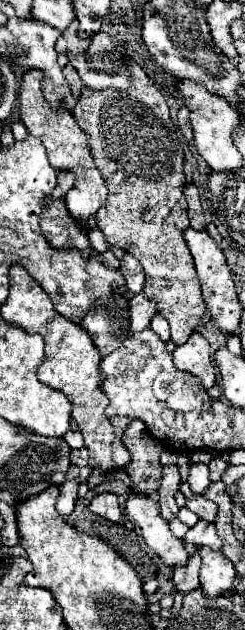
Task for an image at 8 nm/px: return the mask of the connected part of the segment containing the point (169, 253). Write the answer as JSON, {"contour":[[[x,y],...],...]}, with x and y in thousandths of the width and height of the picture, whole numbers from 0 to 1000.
{"contour":[[[343,138],[294,175],[441,295],[441,317],[392,337],[392,352],[441,387],[571,413],[596,432],[596,470],[637,479],[645,498],[686,508],[702,543],[751,546],[816,514],[841,483],[784,403],[743,375],[776,356],[743,308],[759,289],[743,279],[751,241],[727,222],[727,200],[694,187],[678,159],[498,159],[498,149],[531,152],[547,146]]]}

